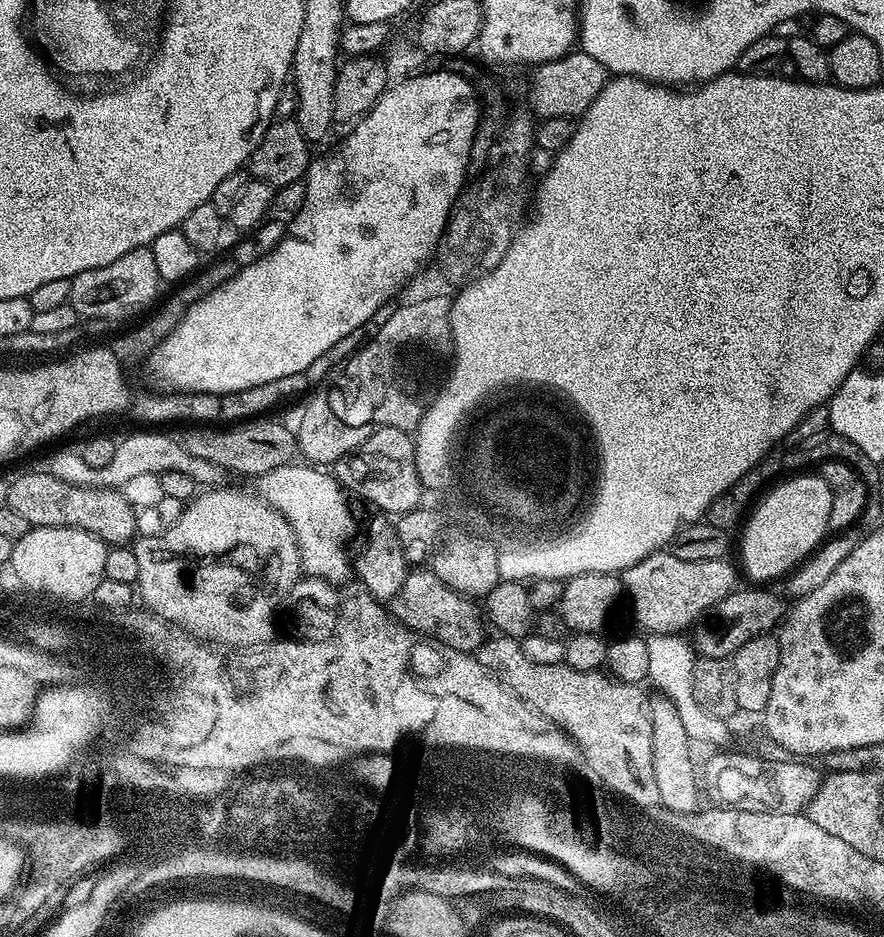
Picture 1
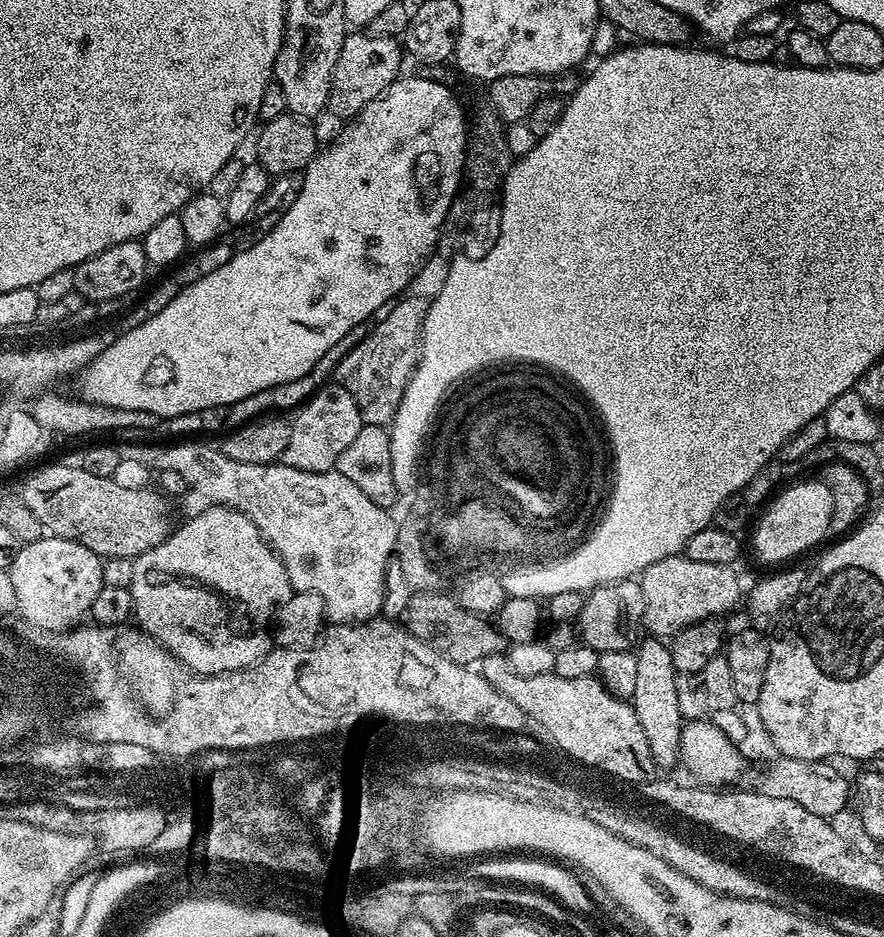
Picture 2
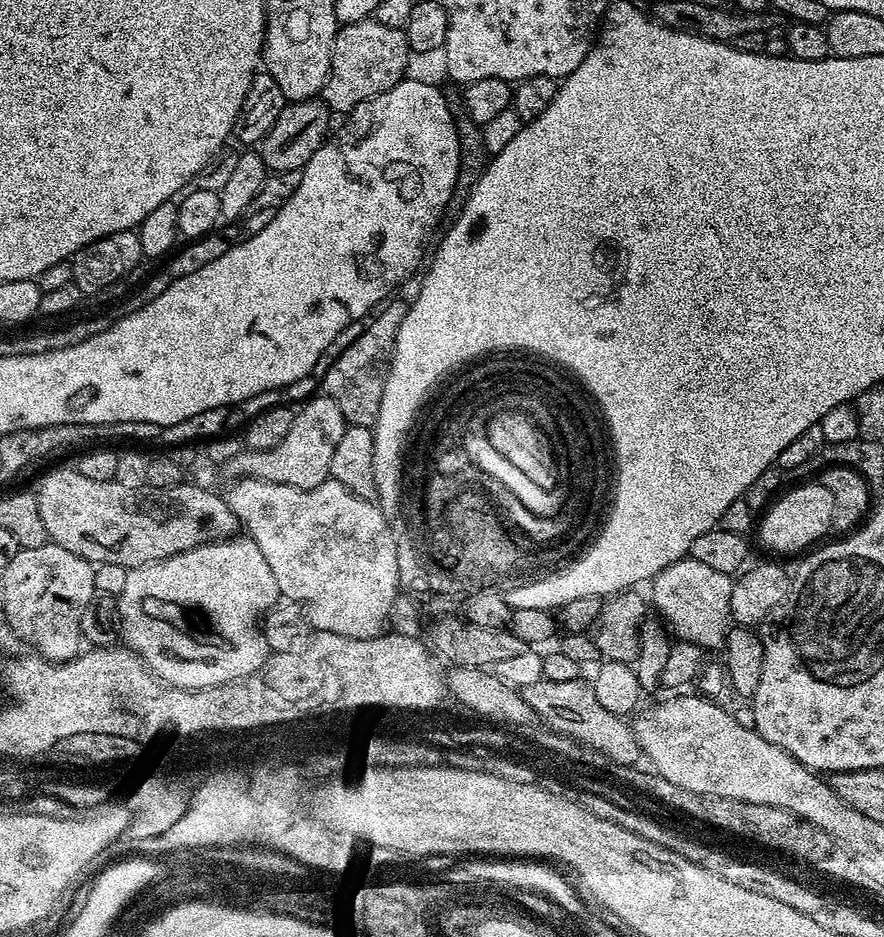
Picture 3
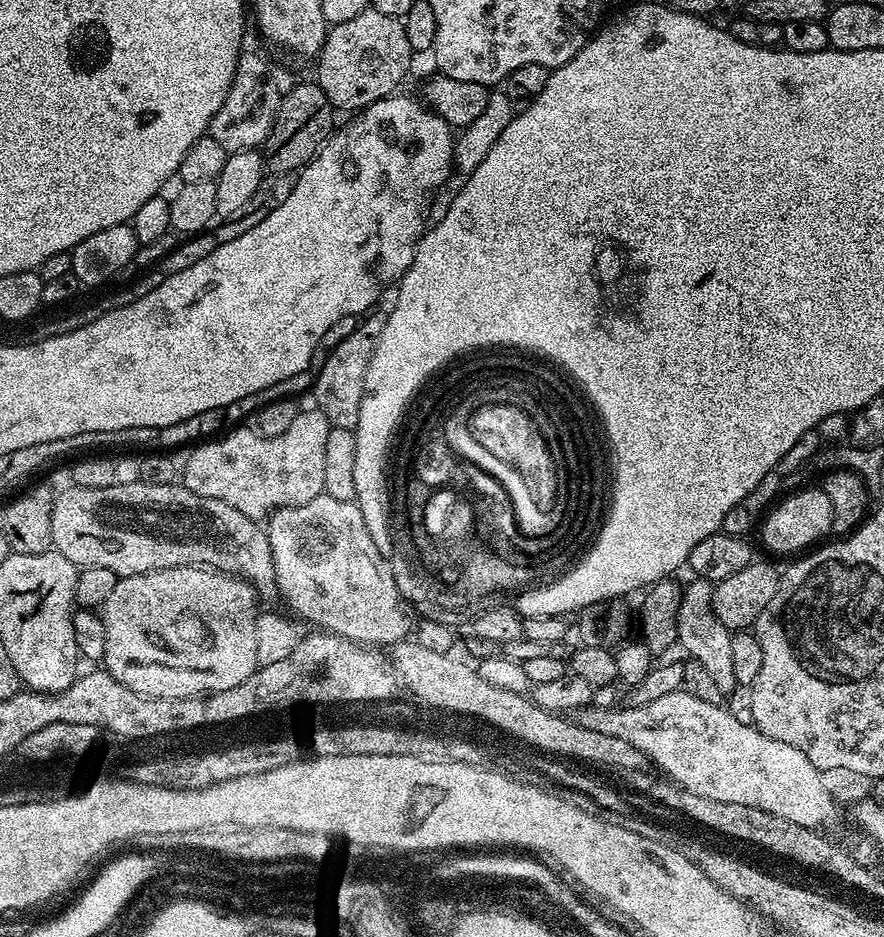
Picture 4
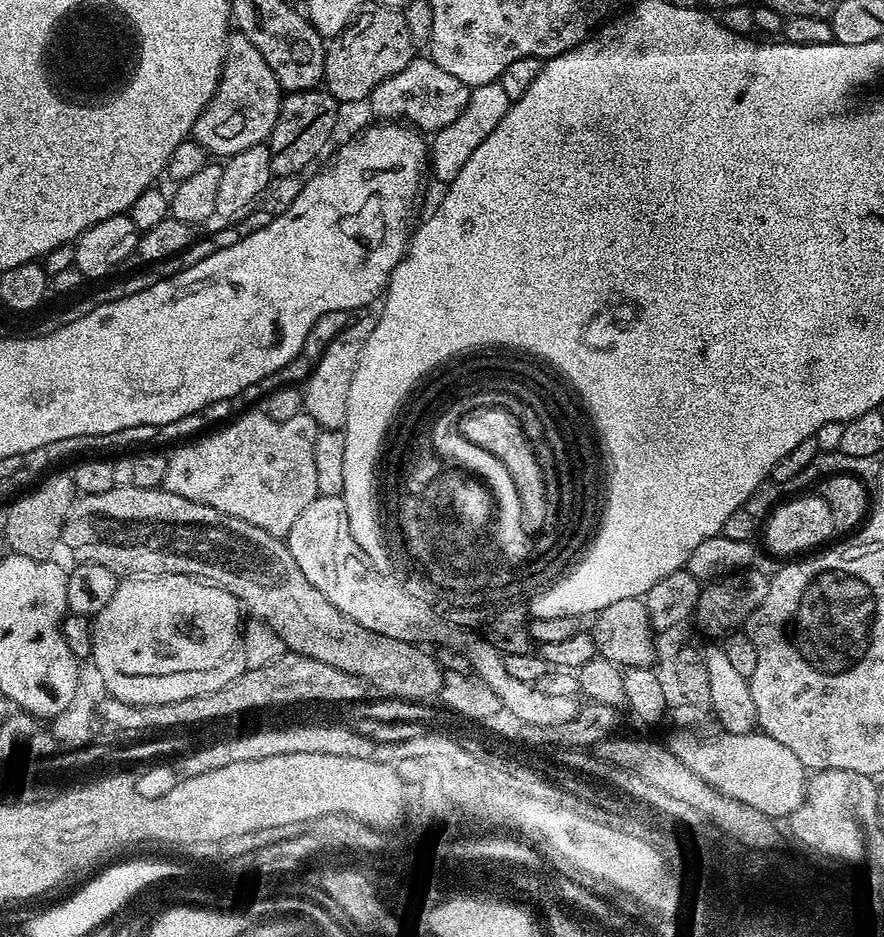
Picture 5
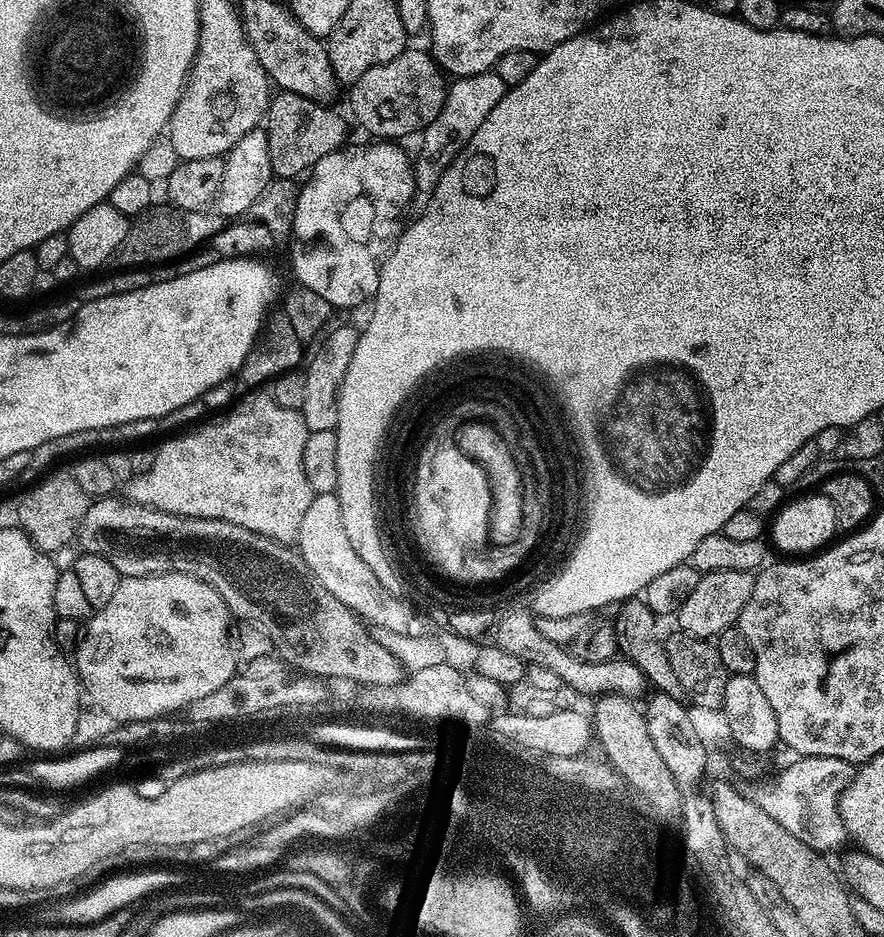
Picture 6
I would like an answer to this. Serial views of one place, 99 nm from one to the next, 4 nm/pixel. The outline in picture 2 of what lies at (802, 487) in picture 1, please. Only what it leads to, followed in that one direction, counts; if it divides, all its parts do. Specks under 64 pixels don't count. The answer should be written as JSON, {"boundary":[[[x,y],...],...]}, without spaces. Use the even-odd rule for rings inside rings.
{"boundary":[[[818,478],[807,480],[789,483],[785,487],[788,489],[780,497],[777,495],[763,509],[765,512],[761,514],[756,529],[754,529],[755,524],[751,529],[752,548],[756,551],[758,559],[765,560],[768,564],[776,564],[772,566],[783,565],[780,564],[783,560],[792,560],[795,556],[802,555],[807,548],[814,547],[823,536],[829,535],[828,527],[832,509],[830,490],[826,490],[826,486]]]}

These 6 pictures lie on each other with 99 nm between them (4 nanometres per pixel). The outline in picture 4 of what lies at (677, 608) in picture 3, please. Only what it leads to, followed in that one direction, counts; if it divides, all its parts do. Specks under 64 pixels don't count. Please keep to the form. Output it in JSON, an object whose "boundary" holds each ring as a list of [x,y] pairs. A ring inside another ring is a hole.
{"boundary":[[[699,578],[689,579],[689,584],[683,585],[680,594],[680,605],[678,606],[678,618],[676,619],[676,639],[679,647],[684,647],[689,652],[691,659],[714,678],[714,686],[722,694],[737,691],[738,685],[734,678],[734,665],[731,660],[730,638],[732,632],[714,614],[712,605],[713,581],[701,580]]]}

